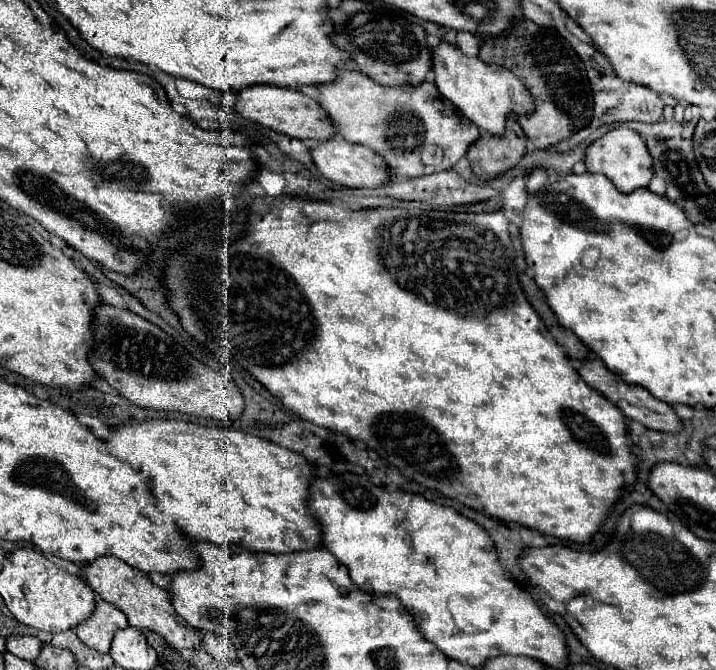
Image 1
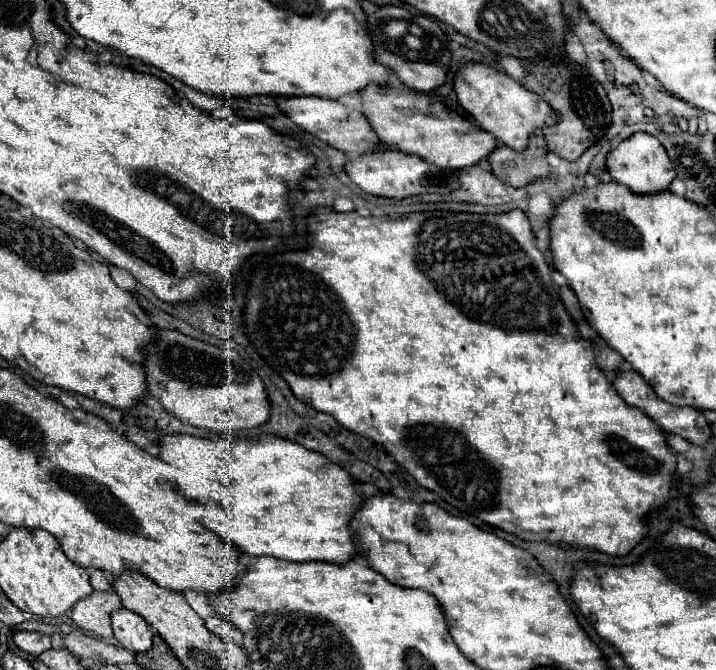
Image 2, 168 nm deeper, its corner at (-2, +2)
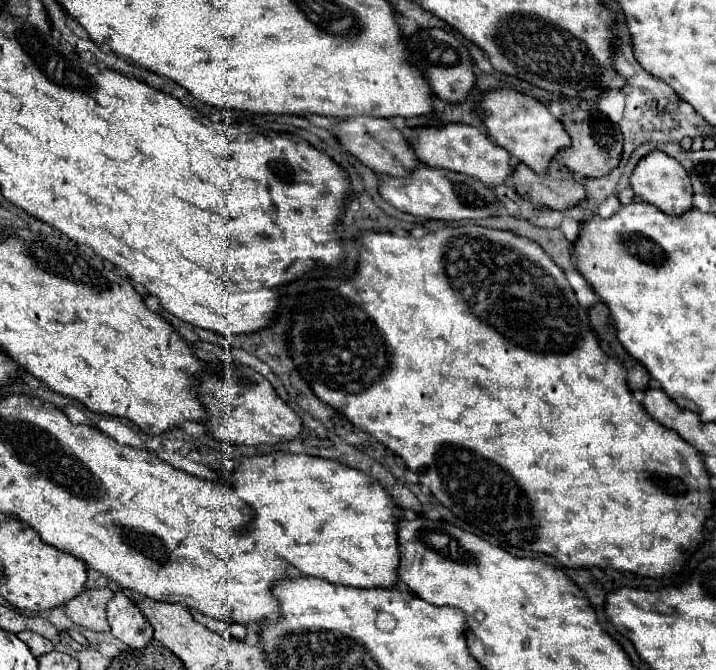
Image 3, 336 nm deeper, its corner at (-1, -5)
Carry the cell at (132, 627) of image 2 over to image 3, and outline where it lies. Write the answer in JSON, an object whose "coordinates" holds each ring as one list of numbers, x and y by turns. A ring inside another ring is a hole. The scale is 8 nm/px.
{"coordinates":[[117,591,107,603,107,621,111,625,111,633,129,647,143,649,153,639,151,625,123,591]]}

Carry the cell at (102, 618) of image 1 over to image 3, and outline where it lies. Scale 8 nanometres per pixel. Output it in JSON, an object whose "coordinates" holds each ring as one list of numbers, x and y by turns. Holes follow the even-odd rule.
{"coordinates":[[85,589,81,595,73,597,65,605,67,617,91,631,109,631,109,623,105,619,105,605,111,599,111,589]]}

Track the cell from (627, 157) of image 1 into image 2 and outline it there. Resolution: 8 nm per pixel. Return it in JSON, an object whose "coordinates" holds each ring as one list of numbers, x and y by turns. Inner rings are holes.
{"coordinates":[[636,132,630,138,622,140,616,148,612,148,606,156,606,170,614,182,624,184,626,188,630,188,636,194,662,192,676,178,676,170,672,168,672,162,664,146,646,132]]}

